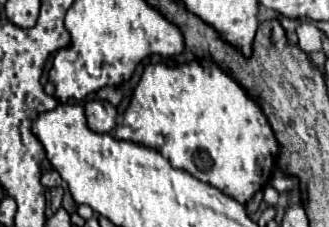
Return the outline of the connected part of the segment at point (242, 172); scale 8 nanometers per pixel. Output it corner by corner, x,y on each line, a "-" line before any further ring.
203,59
179,67
147,65
113,137
159,151
175,169
187,171
243,205
269,183
279,153
275,135
263,113
255,109
255,101
215,63

